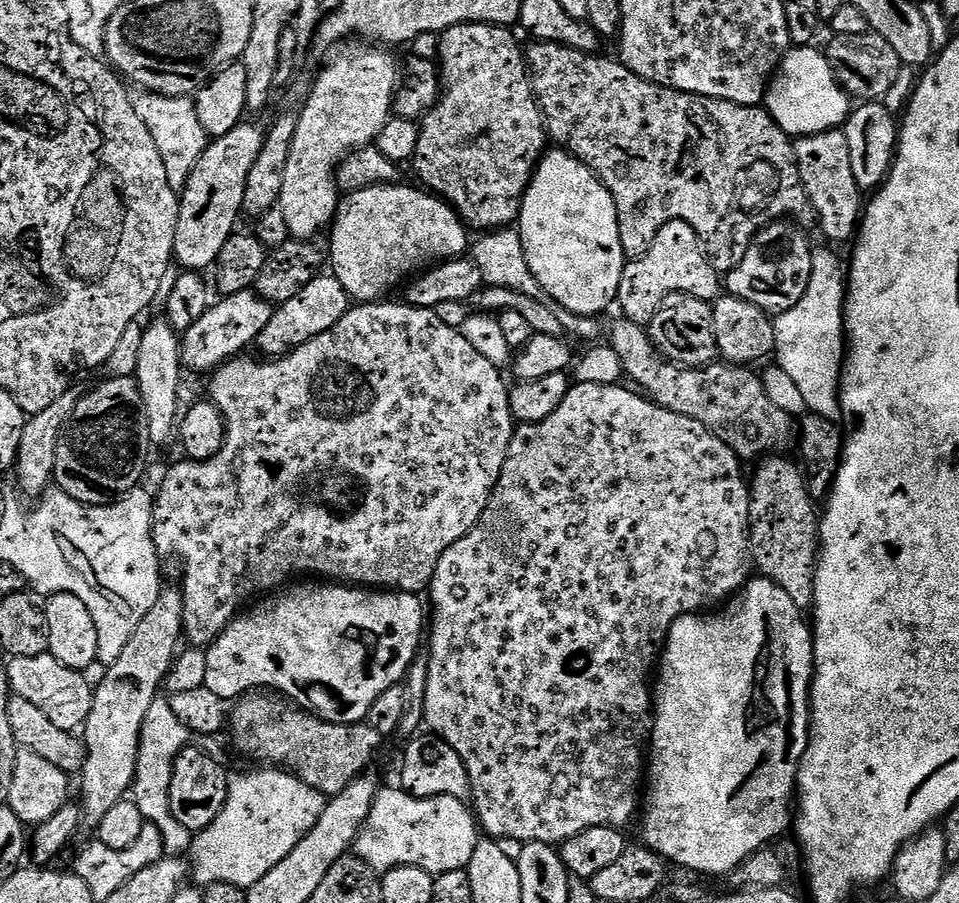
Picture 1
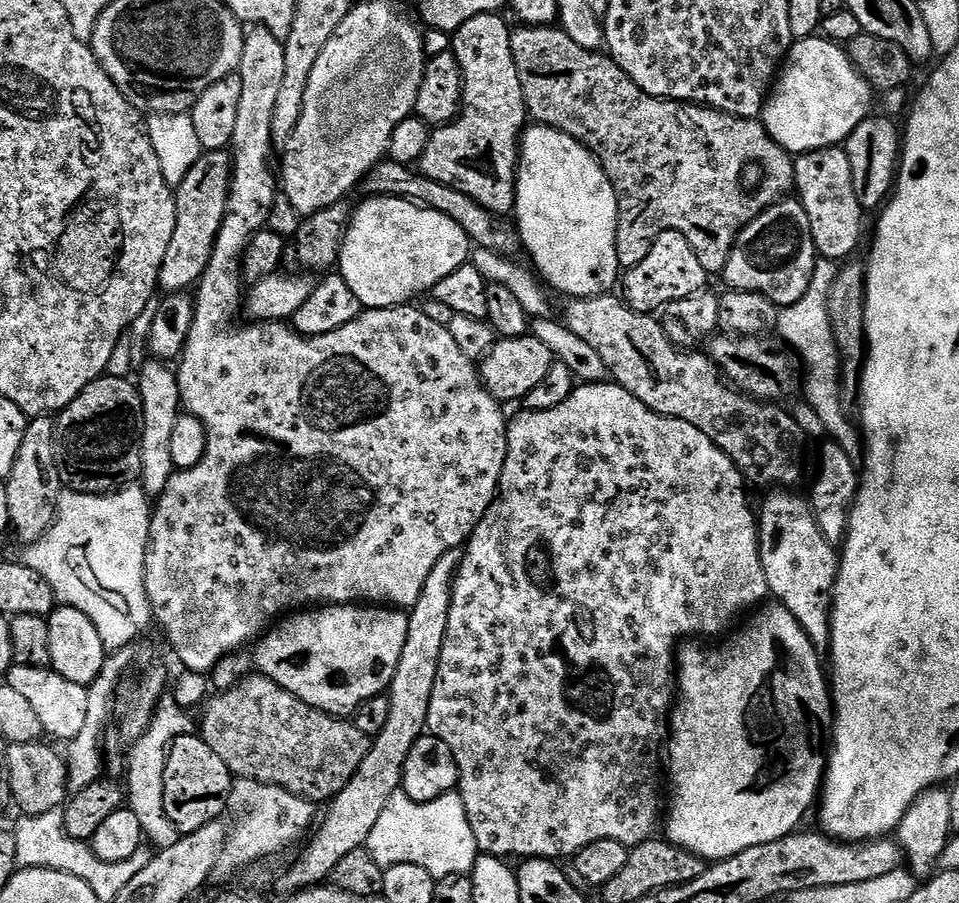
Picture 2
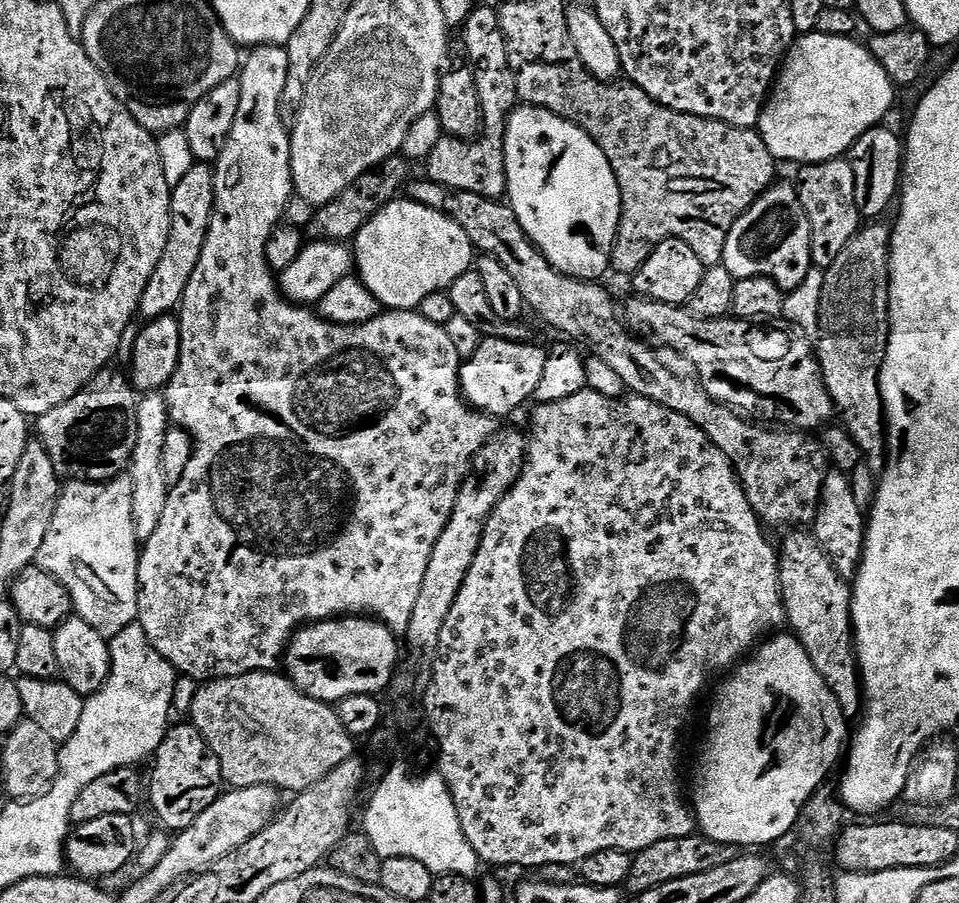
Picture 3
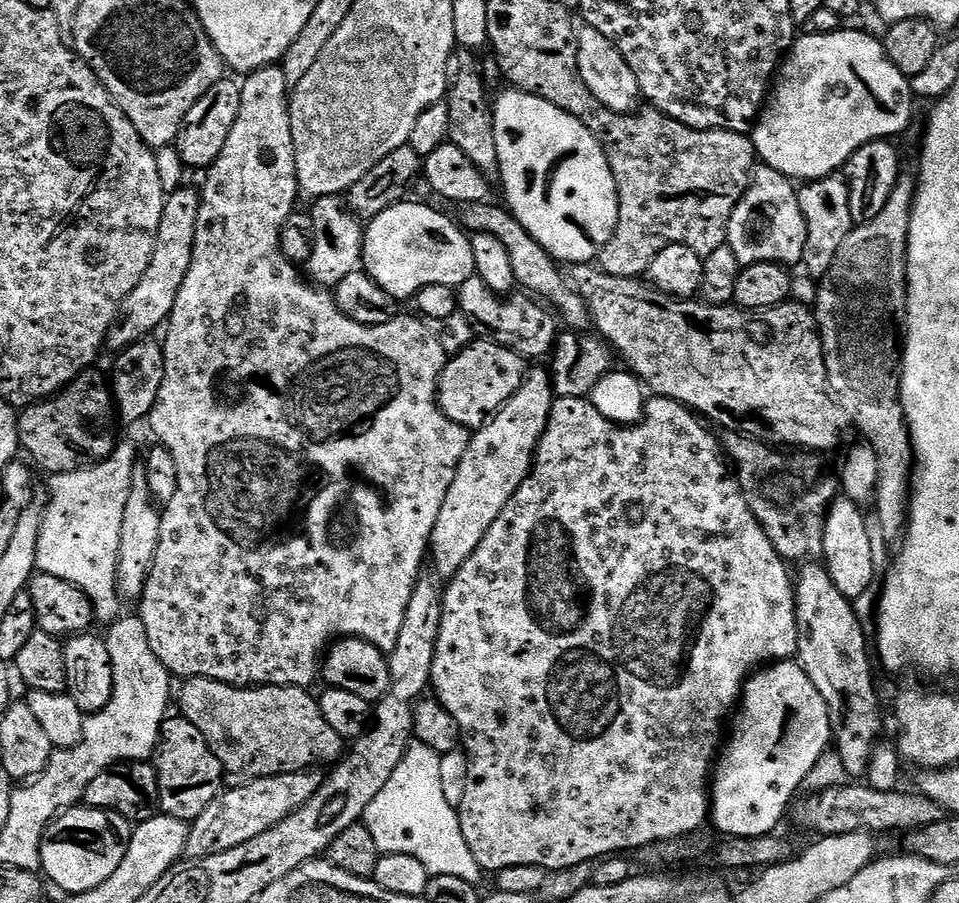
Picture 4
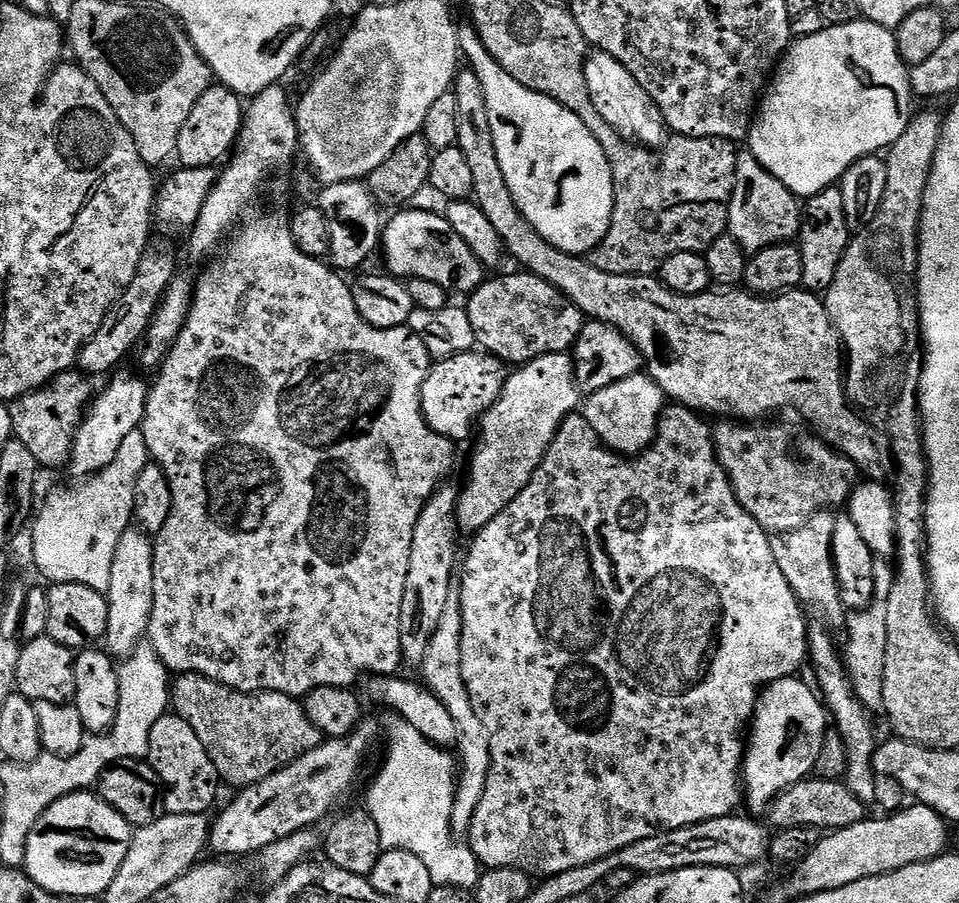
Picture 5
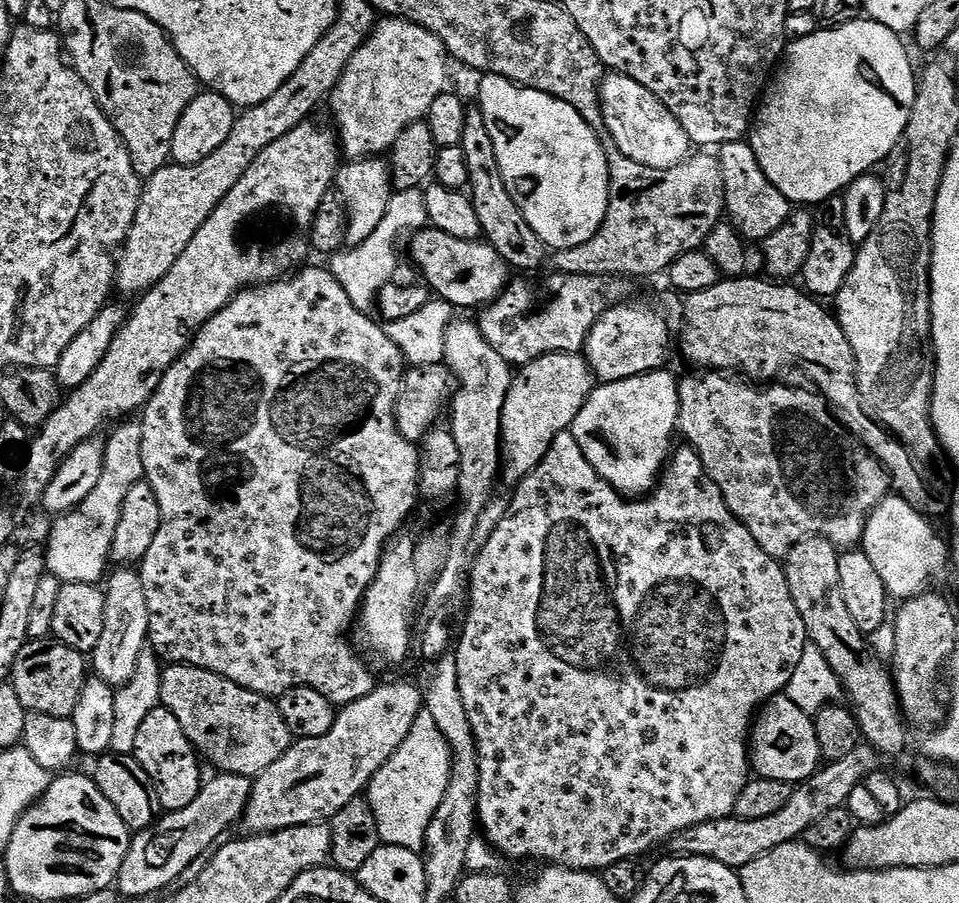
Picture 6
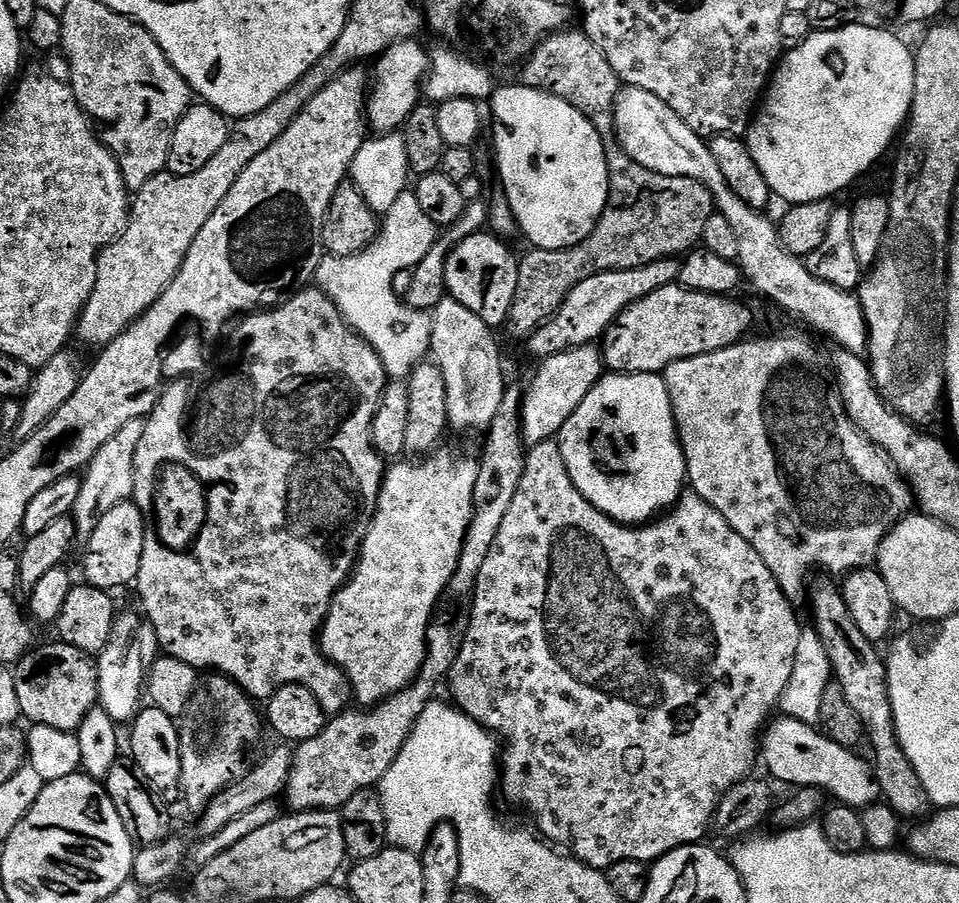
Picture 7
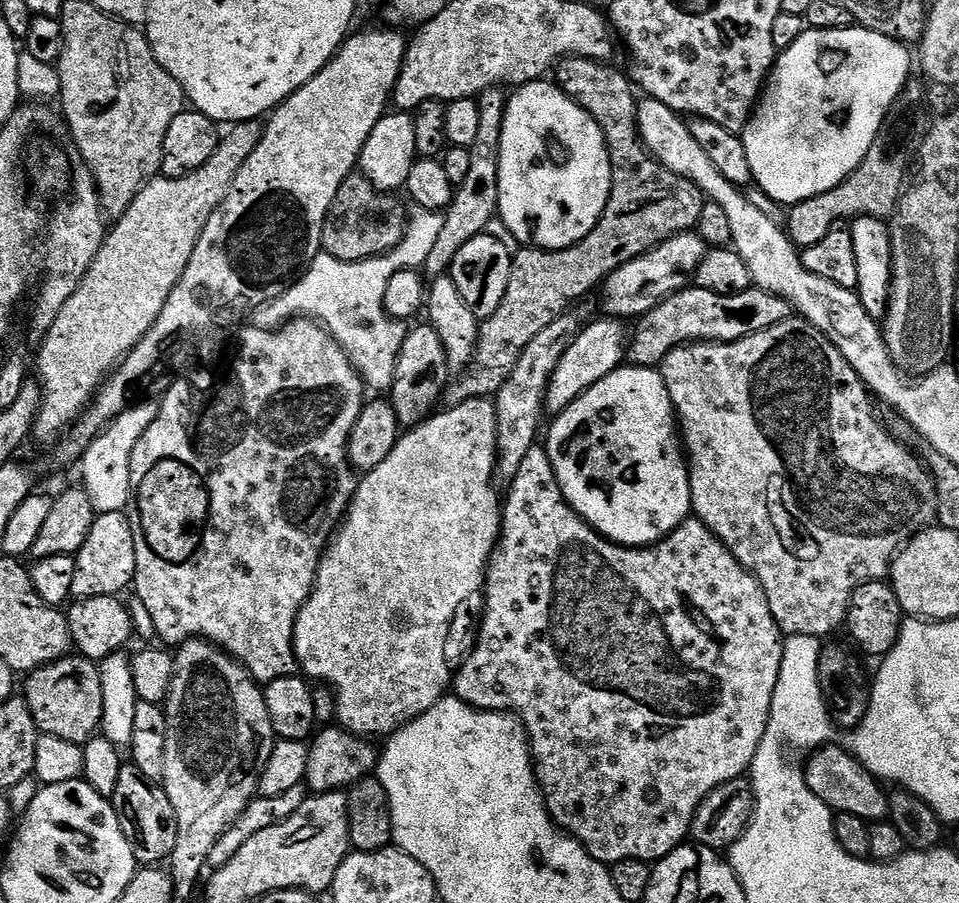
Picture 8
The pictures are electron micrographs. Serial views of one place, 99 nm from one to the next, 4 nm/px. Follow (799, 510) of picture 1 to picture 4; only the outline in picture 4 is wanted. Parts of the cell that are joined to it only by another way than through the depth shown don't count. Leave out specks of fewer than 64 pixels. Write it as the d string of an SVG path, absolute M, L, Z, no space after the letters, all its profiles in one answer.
M808 562L803 565L800 573L794 576L796 594L796 621L798 622L798 646L796 656L798 662L806 670L810 682L822 694L828 703L830 726L832 727L832 744L834 751L842 758L849 778L864 778L868 775L868 767L872 755L876 753L880 736L880 727L884 720L880 717L880 696L876 693L876 682L872 678L872 664L868 658L870 642L864 638L865 627L853 608L853 601L848 600L838 591L838 586L830 578L827 568L820 562Z

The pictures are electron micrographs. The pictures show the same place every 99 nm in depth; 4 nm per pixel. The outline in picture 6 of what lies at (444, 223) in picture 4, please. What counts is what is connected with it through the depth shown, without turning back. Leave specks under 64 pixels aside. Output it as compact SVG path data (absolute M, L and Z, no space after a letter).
M431 226L415 233L413 240L416 241L412 244L411 263L418 272L420 267L421 277L424 275L428 279L427 287L453 309L483 309L495 302L510 283L508 263L487 242L454 238L450 233Z

